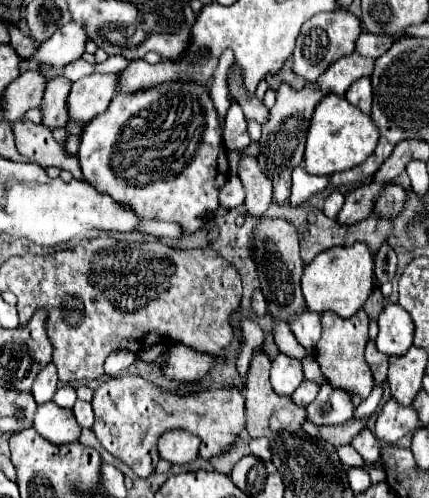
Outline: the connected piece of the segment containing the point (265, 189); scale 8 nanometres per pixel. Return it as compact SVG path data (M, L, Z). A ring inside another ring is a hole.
M246 157L240 161L238 177L244 185L244 193L246 193L244 207L246 207L248 215L254 219L262 219L264 211L272 203L272 181L268 181L268 177L264 177L264 173L256 165L254 157Z

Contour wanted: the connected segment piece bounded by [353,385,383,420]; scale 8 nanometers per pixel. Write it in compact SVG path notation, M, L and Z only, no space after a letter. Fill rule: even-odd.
M375 385L368 399L362 401L355 409L353 418L356 420L371 416L377 409L382 398L383 389L381 385Z

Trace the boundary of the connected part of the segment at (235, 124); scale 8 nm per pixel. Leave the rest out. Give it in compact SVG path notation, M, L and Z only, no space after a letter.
M232 103L226 113L226 127L224 127L224 145L228 151L244 149L250 145L250 137L246 131L246 117L238 103Z

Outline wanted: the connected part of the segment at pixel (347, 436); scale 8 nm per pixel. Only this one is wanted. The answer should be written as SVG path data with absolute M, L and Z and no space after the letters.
M306 421L304 426L304 432L312 438L321 439L332 443L334 447L340 447L340 445L346 445L352 441L352 437L366 425L366 421L348 421L344 425L337 426L318 426L310 421Z

